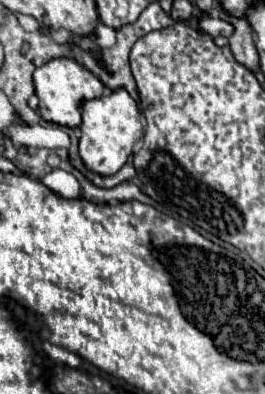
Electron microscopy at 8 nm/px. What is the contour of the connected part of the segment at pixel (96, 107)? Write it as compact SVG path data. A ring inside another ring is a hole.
M126 89L110 91L98 99L84 101L80 125L80 157L84 165L100 175L114 175L132 155L134 141L142 137L142 115Z

